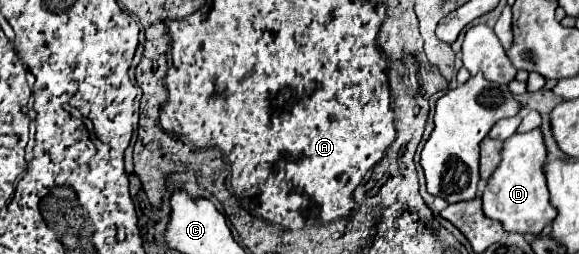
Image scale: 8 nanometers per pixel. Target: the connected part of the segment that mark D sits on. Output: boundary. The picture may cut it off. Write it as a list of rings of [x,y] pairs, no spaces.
[[[535,129],[529,133],[515,133],[505,141],[501,157],[501,165],[495,169],[481,193],[483,213],[489,215],[489,219],[497,219],[505,231],[537,237],[555,217],[555,209],[549,203],[549,191],[543,173],[547,149],[541,131]]]

